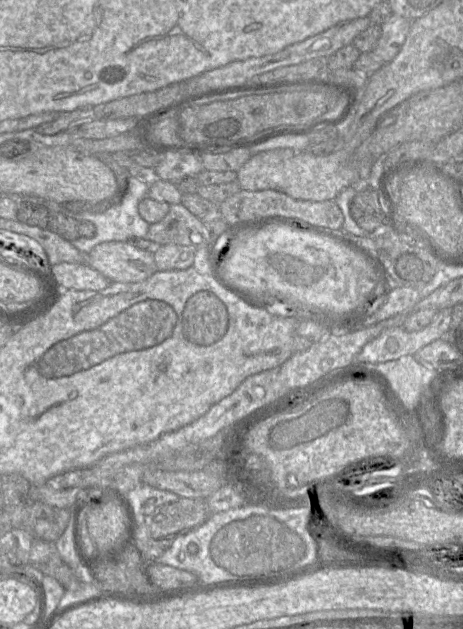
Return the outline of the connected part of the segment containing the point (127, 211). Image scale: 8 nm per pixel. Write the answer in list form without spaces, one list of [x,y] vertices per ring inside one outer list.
[[[131,177],[128,178],[128,190],[123,203],[120,206],[111,206],[102,212],[84,211],[72,216],[78,221],[90,222],[95,227],[95,234],[92,238],[78,237],[72,241],[72,245],[81,252],[84,256],[102,242],[127,242],[132,238],[145,238],[149,230],[149,224],[141,218],[138,212],[138,204],[141,200],[147,197],[150,185],[143,178]]]

